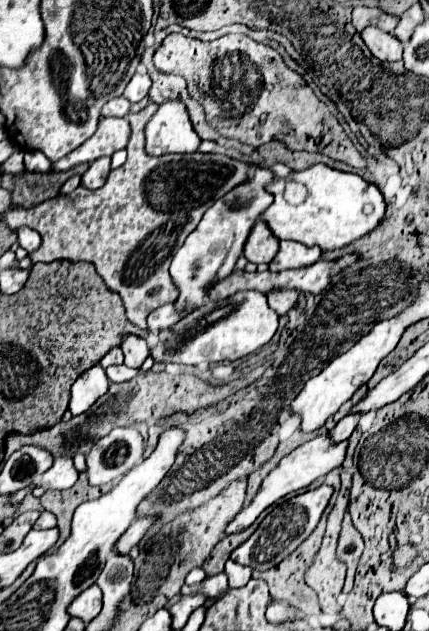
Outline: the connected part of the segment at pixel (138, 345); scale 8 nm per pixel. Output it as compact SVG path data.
M126 336L124 340L122 340L122 352L124 352L124 364L126 366L130 366L130 368L140 368L142 366L142 362L146 360L146 356L150 354L150 350L148 350L148 346L146 346L146 340L144 338L140 338L140 336Z

